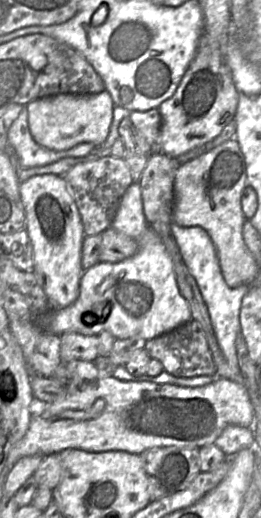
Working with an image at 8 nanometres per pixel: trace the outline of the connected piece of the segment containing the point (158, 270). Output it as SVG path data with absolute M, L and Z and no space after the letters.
M133 182L122 196L111 227L135 239L139 245L137 253L116 263L99 262L85 271L80 281L78 299L68 307L53 308L39 320L44 333L53 333L59 336L67 332L99 335L105 330L109 331L116 339L141 337L150 340L170 332L192 319L189 303L180 293L171 256L161 237L146 220L139 182Z

